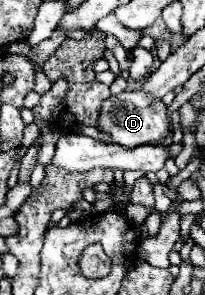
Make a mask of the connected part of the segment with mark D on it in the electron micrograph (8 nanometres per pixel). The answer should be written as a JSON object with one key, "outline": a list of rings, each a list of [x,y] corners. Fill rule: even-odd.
{"outline":[[[124,91],[116,97],[108,97],[104,101],[104,107],[100,111],[100,131],[110,133],[112,143],[118,143],[122,147],[138,147],[144,143],[156,143],[166,139],[170,131],[170,117],[164,103],[152,103],[142,91]]]}

